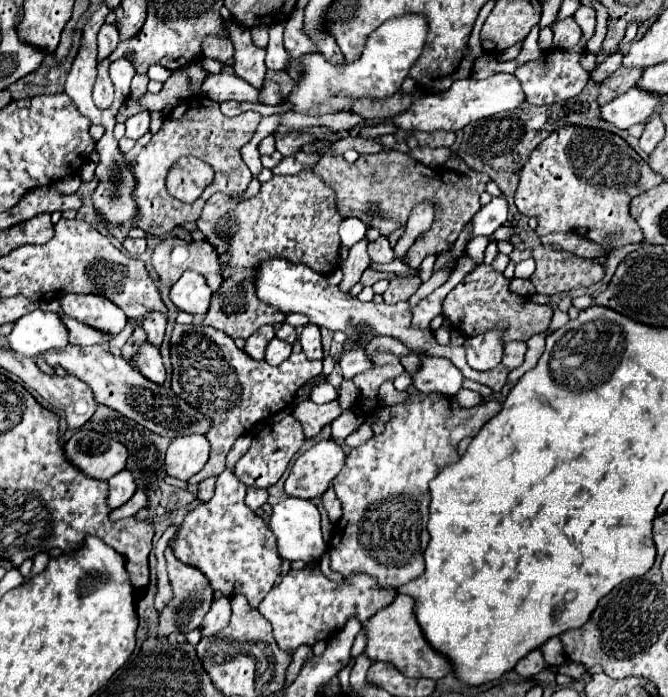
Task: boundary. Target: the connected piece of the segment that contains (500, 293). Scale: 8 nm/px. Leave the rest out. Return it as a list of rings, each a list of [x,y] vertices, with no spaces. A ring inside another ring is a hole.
[[[479,264],[469,272],[443,300],[443,314],[453,324],[453,328],[463,336],[477,336],[495,328],[497,320],[505,320],[507,328],[503,332],[503,342],[511,340],[529,340],[533,334],[545,332],[551,322],[551,308],[543,304],[534,304],[528,297],[509,290],[511,280],[501,272],[495,272],[491,266]]]

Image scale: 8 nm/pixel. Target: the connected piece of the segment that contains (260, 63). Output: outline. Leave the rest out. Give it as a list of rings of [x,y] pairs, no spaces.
[[[235,20],[229,24],[229,38],[235,46],[235,62],[233,62],[233,70],[239,78],[247,80],[251,86],[261,88],[263,86],[263,78],[265,78],[265,54],[267,48],[259,48],[253,44],[251,38],[251,30],[249,28],[241,28],[241,24],[237,24]]]

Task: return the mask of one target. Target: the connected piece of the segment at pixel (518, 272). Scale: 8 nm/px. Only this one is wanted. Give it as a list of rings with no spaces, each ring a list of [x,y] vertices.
[[[523,260],[515,266],[515,278],[531,278],[531,274],[535,272],[535,260]]]

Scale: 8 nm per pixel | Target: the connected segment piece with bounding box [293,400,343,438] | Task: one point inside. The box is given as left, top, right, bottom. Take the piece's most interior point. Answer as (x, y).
(313, 417)

